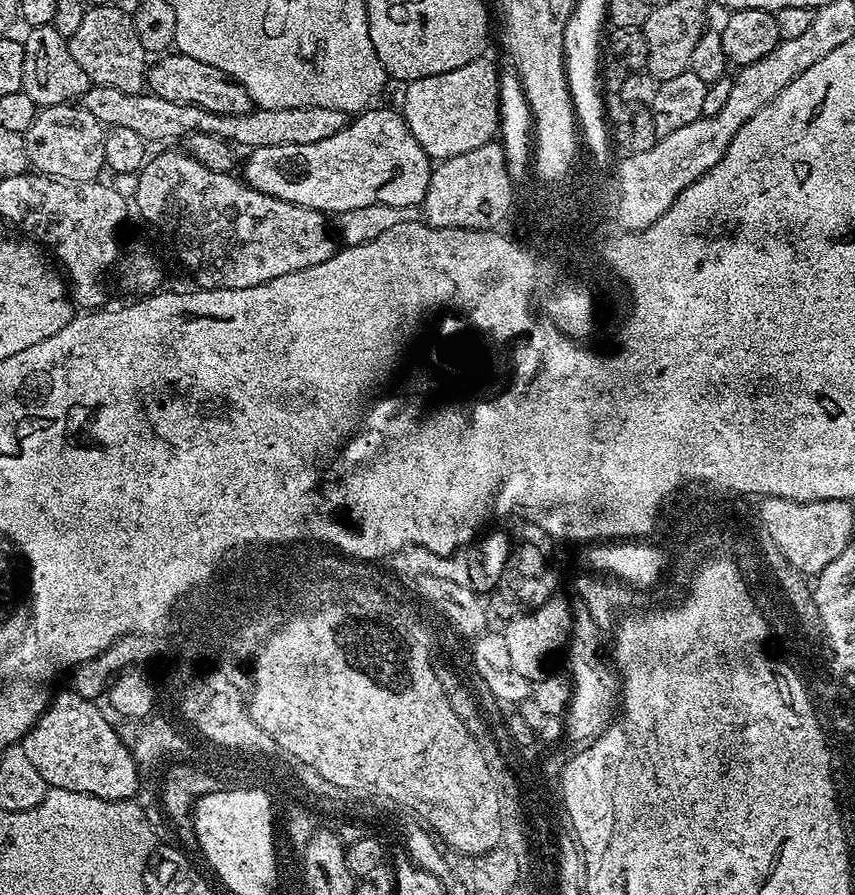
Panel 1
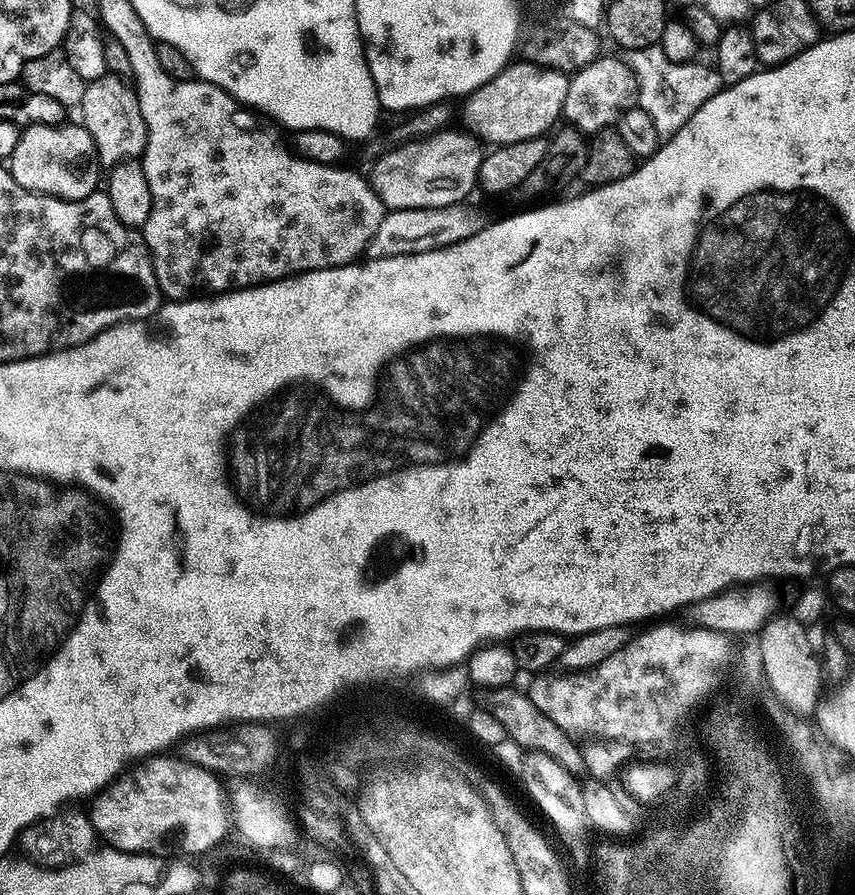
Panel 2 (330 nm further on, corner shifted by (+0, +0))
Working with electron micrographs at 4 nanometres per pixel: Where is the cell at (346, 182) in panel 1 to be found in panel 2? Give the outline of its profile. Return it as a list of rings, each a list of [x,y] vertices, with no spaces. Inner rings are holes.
[[[450,131],[435,132],[408,144],[392,146],[373,166],[370,183],[385,209],[441,208],[467,201],[468,195],[477,191],[485,145],[471,131]]]

